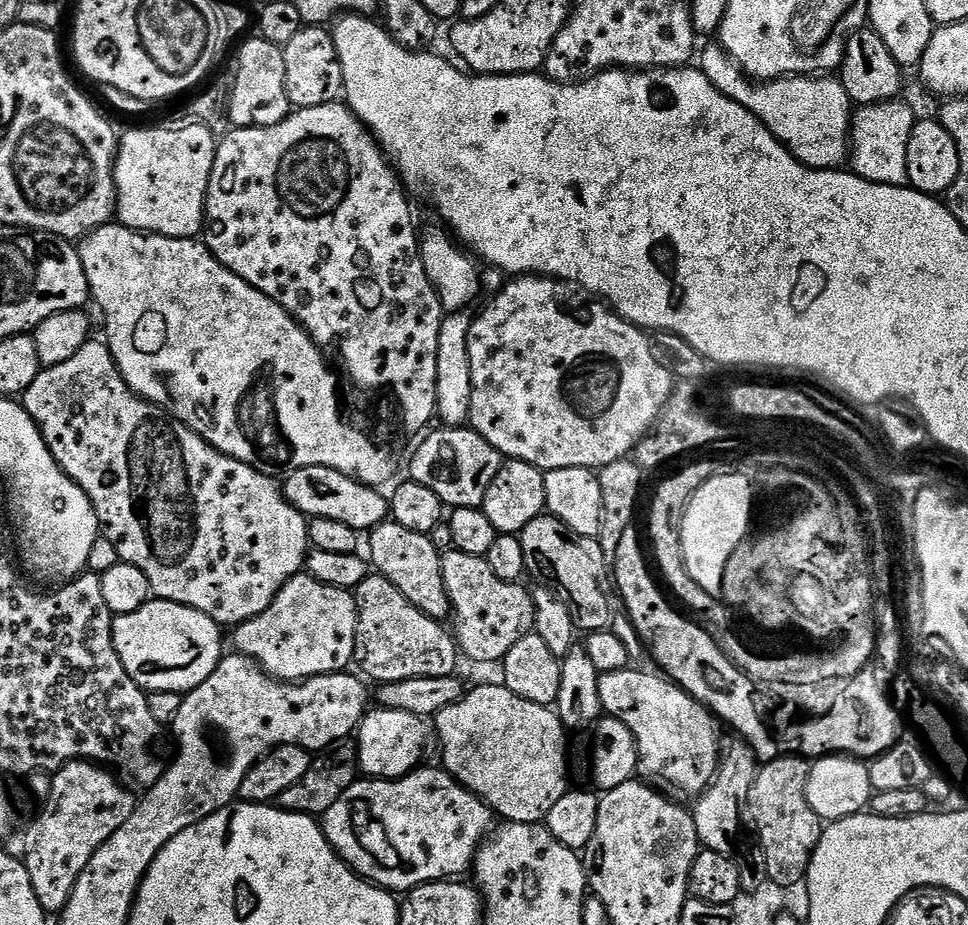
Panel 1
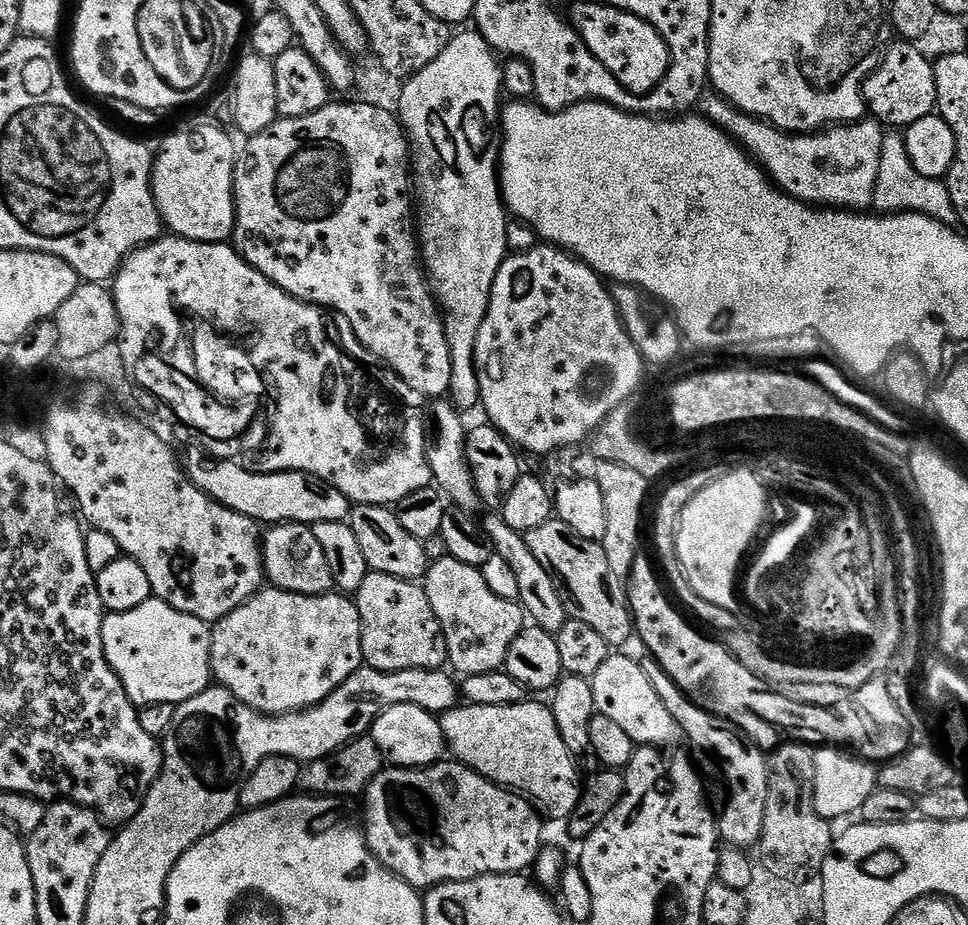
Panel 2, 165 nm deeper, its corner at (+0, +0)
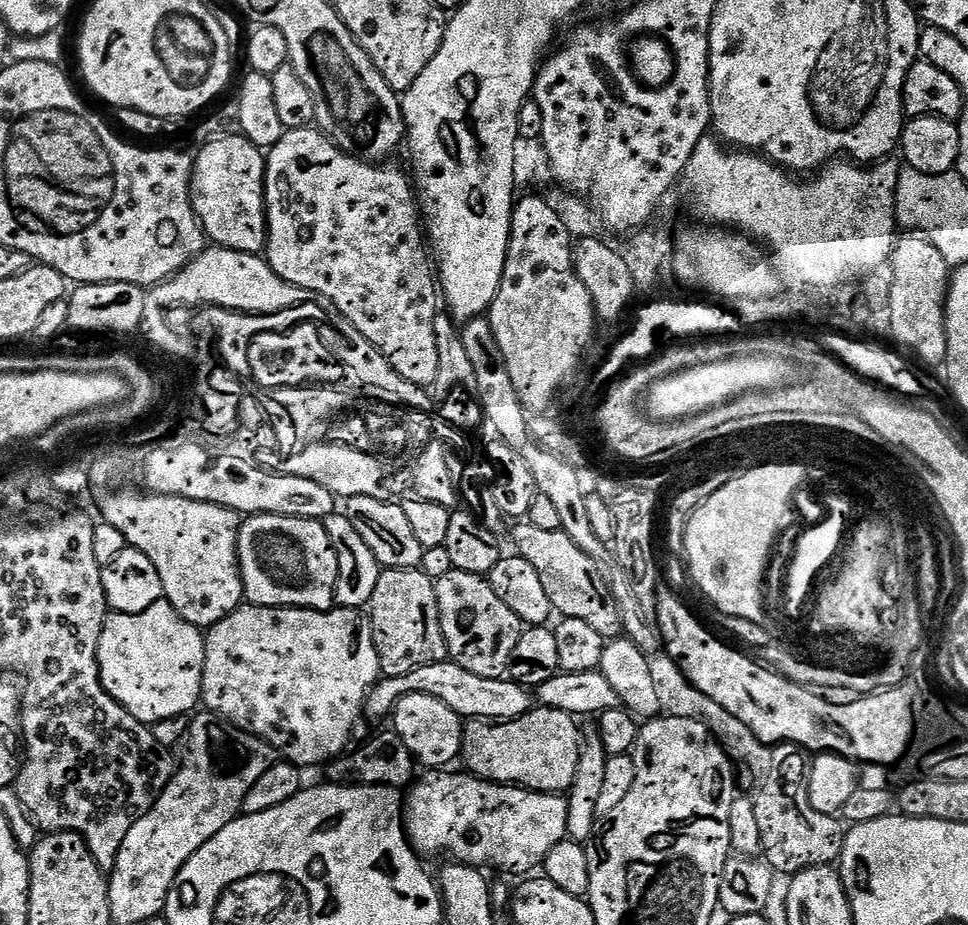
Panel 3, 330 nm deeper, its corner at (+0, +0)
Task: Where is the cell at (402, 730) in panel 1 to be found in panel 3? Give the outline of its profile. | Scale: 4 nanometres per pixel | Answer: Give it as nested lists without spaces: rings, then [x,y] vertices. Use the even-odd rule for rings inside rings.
[[[406,694],[391,713],[391,727],[406,742],[413,756],[428,770],[444,770],[452,759],[461,755],[464,747],[464,724],[462,717],[446,702],[432,698],[430,694]]]

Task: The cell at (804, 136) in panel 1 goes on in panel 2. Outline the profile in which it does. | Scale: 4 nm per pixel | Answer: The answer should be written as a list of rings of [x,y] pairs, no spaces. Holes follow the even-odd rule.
[[[715,90],[700,95],[699,115],[707,117],[732,137],[749,156],[755,158],[768,173],[773,184],[787,196],[813,206],[837,210],[872,208],[874,186],[878,182],[878,166],[882,162],[885,125],[875,118],[857,120],[855,124],[829,126],[818,132],[793,134],[775,128],[767,120],[738,110]]]

